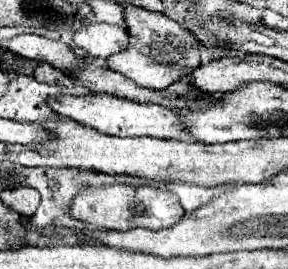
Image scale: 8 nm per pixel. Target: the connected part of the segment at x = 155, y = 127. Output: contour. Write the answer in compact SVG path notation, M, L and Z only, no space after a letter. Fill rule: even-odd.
M90 94L90 96L56 96L48 100L48 106L60 116L68 116L84 126L92 126L104 134L112 136L152 136L162 140L184 140L184 128L176 120L176 110L156 106L156 104L136 104L110 94Z

